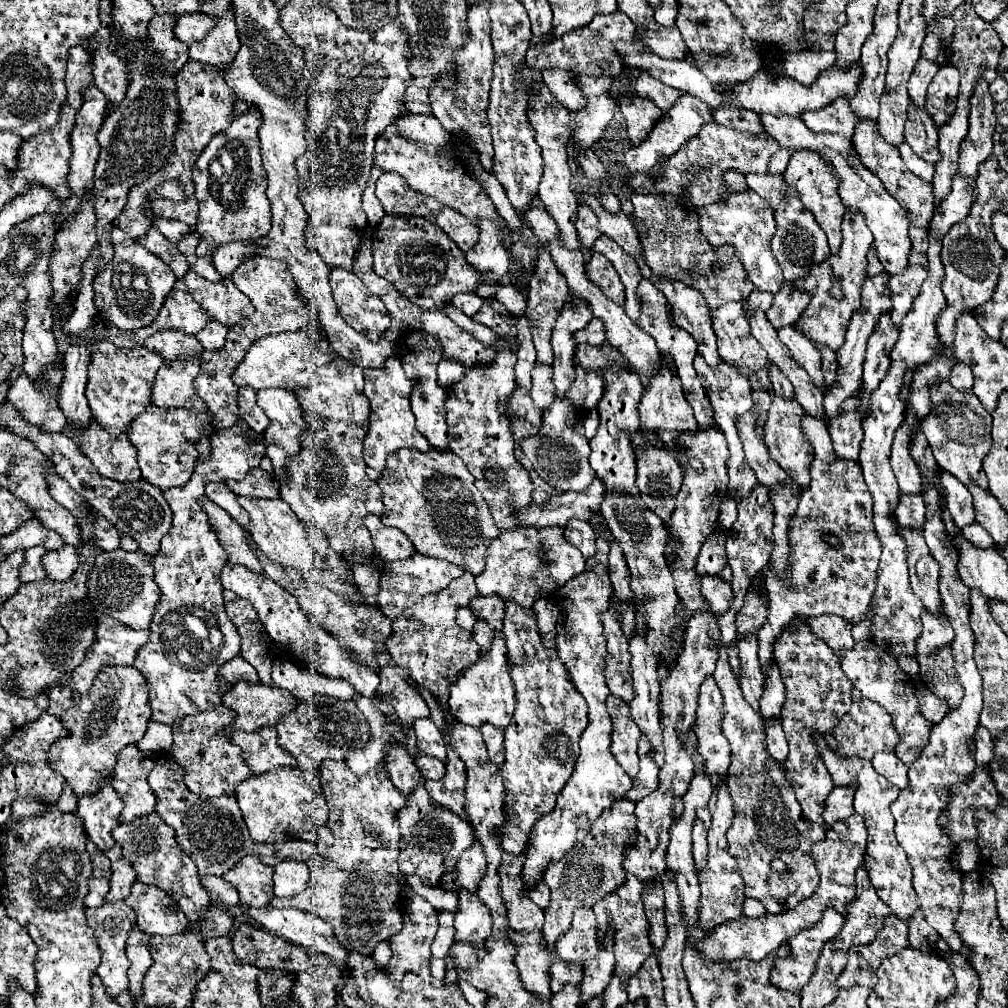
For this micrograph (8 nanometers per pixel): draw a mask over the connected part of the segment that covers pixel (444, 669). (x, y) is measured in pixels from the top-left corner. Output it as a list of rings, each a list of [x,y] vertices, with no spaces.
[[[464,572],[464,576],[454,580],[448,588],[428,596],[406,596],[402,592],[386,590],[380,590],[378,594],[378,606],[392,620],[392,636],[386,642],[392,662],[396,666],[406,666],[412,672],[412,678],[432,692],[442,712],[446,714],[448,724],[456,722],[446,702],[450,686],[458,680],[462,670],[466,670],[480,658],[474,636],[456,624],[456,610],[470,604],[474,596],[478,596],[478,590],[474,588],[474,576],[470,572]]]

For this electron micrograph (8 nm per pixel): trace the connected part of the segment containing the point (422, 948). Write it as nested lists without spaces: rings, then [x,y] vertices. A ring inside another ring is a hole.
[[[406,886],[406,910],[404,910],[404,920],[402,920],[402,930],[390,938],[390,948],[392,948],[392,960],[386,966],[386,974],[390,980],[398,982],[404,978],[406,972],[412,972],[421,977],[425,982],[432,979],[430,973],[430,944],[434,942],[436,930],[438,930],[438,912],[420,896],[416,896],[408,886]]]

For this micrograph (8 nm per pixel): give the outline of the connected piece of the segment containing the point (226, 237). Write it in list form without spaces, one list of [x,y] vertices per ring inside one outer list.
[[[250,104],[248,112],[238,116],[228,130],[218,132],[196,160],[194,182],[200,204],[196,230],[202,236],[202,242],[196,248],[198,256],[206,256],[226,242],[258,240],[270,230],[272,212],[266,196],[266,170],[260,160],[260,124],[262,114],[254,104]]]

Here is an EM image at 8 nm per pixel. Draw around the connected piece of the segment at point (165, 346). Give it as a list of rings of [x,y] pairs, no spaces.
[[[156,332],[144,344],[150,352],[158,352],[162,362],[170,364],[174,360],[198,358],[202,346],[194,336],[182,336],[182,332]]]

